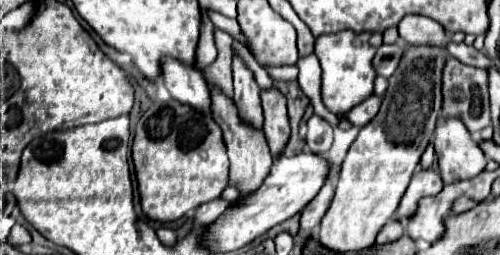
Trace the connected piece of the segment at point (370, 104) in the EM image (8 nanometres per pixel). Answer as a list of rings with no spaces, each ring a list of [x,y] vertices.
[[[370,96],[366,98],[364,102],[360,102],[358,106],[354,106],[350,112],[346,112],[346,120],[356,126],[356,128],[362,128],[366,126],[366,122],[370,122],[374,118],[374,114],[378,112],[378,106],[380,106],[380,98],[378,96]]]

